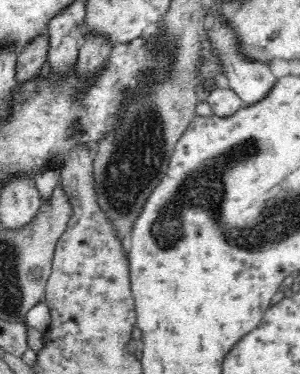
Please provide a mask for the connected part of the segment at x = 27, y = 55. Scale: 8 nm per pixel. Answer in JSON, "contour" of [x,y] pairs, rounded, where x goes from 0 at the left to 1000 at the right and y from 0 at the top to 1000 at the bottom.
{"contour":[[[153,91],[130,94],[90,128],[77,131],[53,160],[53,219],[117,214],[153,166],[160,102]]]}

